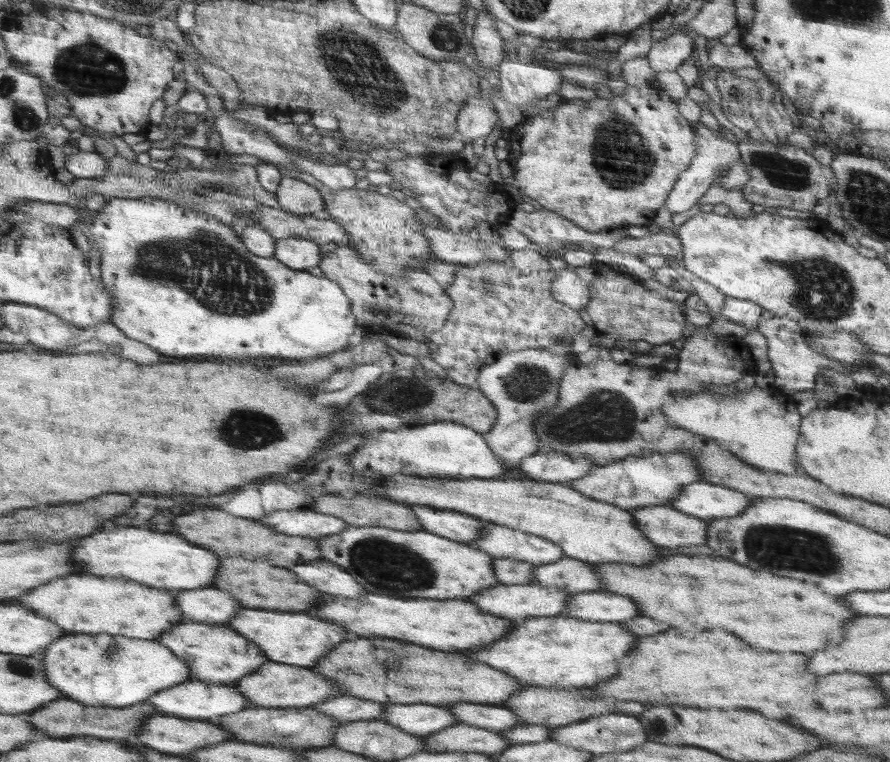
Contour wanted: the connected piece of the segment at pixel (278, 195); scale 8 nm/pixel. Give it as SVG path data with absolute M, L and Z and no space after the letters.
M282 176L273 195L273 202L282 210L294 215L319 215L325 210L324 190L301 179Z

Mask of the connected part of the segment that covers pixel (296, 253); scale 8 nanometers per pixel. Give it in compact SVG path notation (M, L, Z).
M302 237L277 240L276 257L290 268L303 271L317 269L322 260L317 241Z

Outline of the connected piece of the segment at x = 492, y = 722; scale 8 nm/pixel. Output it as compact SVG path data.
M478 703L448 704L458 722L495 731L508 730L523 724L521 717L508 707Z

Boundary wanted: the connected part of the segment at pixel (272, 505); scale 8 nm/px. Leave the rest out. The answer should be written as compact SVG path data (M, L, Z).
M264 482L258 490L266 513L309 508L314 500L311 495L302 496L282 482Z

